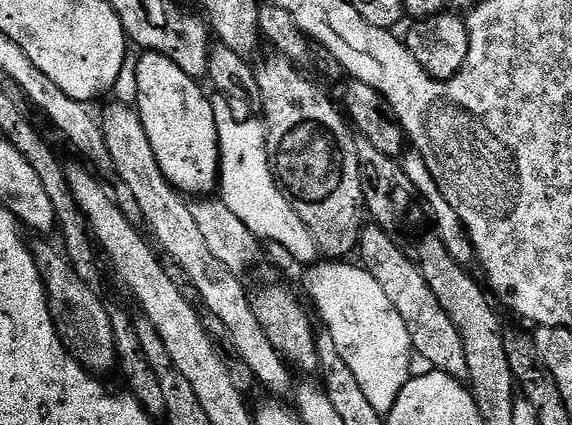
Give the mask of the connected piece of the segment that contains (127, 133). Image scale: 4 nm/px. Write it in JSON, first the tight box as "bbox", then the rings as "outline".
{"bbox":[101,101,293,396],"outline":[[[112,101],[101,114],[101,126],[105,133],[105,145],[109,145],[109,157],[113,157],[114,174],[118,182],[129,185],[133,197],[137,197],[137,205],[143,214],[142,222],[151,226],[150,234],[153,239],[155,234],[154,242],[161,251],[163,246],[162,254],[168,260],[171,258],[187,274],[188,281],[195,286],[204,305],[227,330],[240,361],[255,374],[256,381],[265,390],[272,391],[275,394],[272,396],[290,396],[293,391],[292,368],[279,351],[273,349],[273,341],[265,337],[265,329],[261,329],[261,321],[257,321],[251,308],[251,295],[243,288],[244,280],[213,257],[209,245],[205,245],[205,236],[201,229],[197,229],[197,221],[193,221],[191,203],[172,187],[165,173],[161,173],[161,165],[157,165],[153,145],[149,145],[149,133],[145,133],[145,125],[141,125],[138,110],[132,104]]]}

